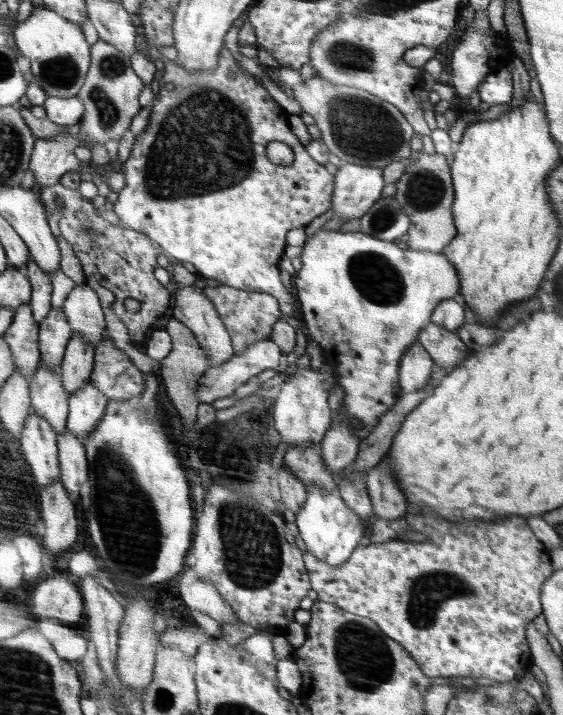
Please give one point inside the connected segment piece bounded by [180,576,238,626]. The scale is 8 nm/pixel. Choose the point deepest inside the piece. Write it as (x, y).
(206, 597)

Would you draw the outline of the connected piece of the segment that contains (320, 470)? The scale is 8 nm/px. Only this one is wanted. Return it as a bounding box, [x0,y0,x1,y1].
[283,445,337,491]

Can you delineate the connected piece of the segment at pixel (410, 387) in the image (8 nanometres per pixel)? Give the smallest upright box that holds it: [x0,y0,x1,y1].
[400,342,434,393]

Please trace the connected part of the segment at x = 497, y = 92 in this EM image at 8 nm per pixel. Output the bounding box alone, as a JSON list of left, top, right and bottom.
[478,68,512,106]

